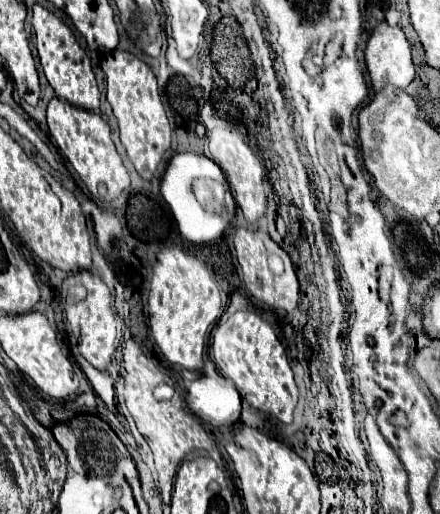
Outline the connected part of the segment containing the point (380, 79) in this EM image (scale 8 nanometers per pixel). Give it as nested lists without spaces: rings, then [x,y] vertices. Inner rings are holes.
[[[385,21],[373,29],[367,41],[365,63],[373,91],[381,91],[387,83],[405,89],[415,77],[411,45],[405,33],[399,27],[389,27]]]

